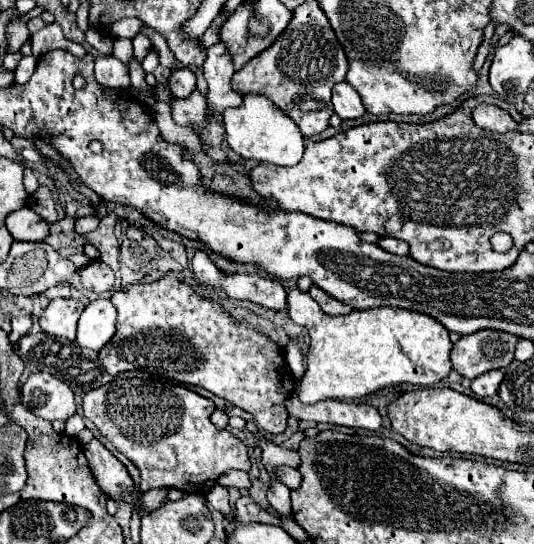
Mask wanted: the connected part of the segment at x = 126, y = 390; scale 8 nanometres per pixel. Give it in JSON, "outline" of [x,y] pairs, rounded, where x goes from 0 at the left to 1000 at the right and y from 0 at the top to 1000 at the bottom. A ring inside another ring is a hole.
{"outline":[[[215,695],[212,702],[170,717],[155,728],[155,761],[170,772],[185,794],[230,831],[264,868],[264,901],[283,897],[335,897],[343,904],[380,904],[384,908],[403,893],[406,879],[425,864],[459,864],[466,868],[470,849],[463,838],[463,820],[425,790],[410,790],[395,779],[395,761],[403,754],[399,735],[373,728],[369,721],[350,717],[320,699],[264,699],[264,695]]]}

